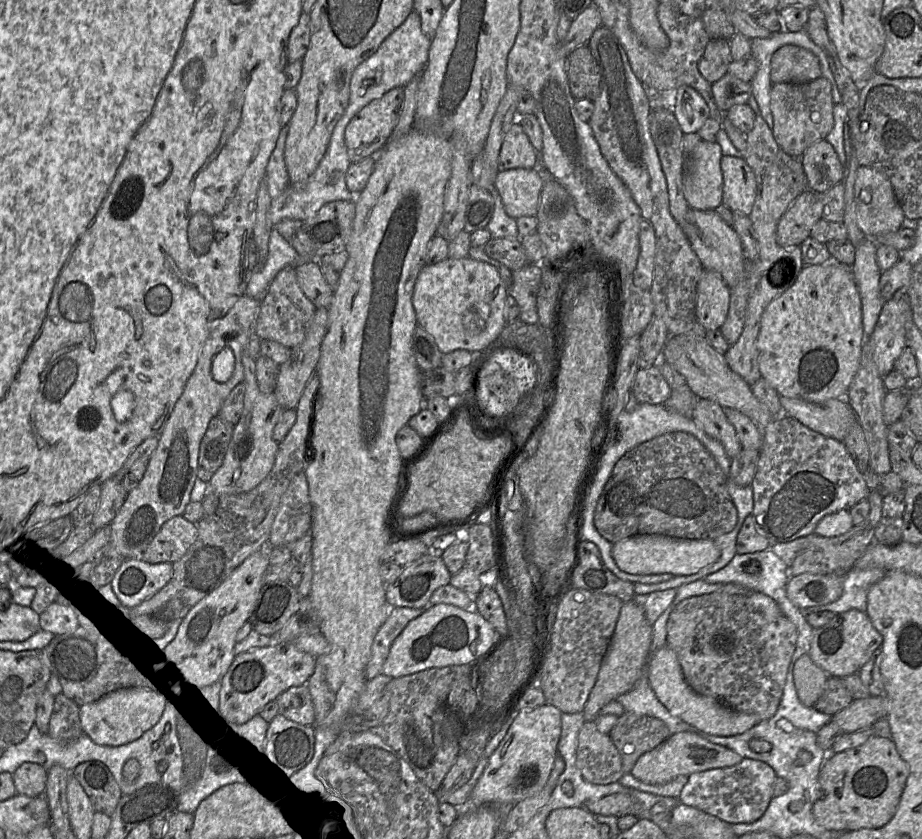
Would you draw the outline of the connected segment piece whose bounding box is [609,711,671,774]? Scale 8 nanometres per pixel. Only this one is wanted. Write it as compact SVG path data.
M625 712L609 732L622 760L623 773L630 773L638 758L671 736L660 719Z

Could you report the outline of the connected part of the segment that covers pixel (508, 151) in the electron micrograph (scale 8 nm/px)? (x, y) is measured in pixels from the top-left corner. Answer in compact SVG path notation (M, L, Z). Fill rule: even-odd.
M515 121L505 134L499 153L499 171L513 168L532 169L536 165L537 151Z

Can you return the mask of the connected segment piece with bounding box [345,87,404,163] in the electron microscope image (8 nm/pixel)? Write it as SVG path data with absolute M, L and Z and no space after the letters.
M404 87L393 88L382 97L371 101L351 119L345 129L345 144L351 163L359 162L367 157L375 157L393 138L393 131L400 116L403 99Z

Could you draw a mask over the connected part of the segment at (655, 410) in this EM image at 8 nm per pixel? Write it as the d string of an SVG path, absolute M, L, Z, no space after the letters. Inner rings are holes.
M639 403L633 411L623 410L617 418L617 435L607 442L607 449L604 454L600 457L599 470L592 482L591 487L587 492L587 496L584 503L584 522L582 527L583 540L593 542L599 549L603 562L606 567L619 579L629 581L633 584L644 583L644 584L654 584L663 581L667 581L673 577L673 574L663 573L663 574L629 574L622 571L614 561L612 557L612 543L606 540L600 535L594 525L594 513L601 495L601 492L608 481L611 472L618 462L618 460L629 450L638 446L639 444L646 442L656 436L660 436L669 432L683 431L695 436L704 447L712 454L723 473L727 477L727 488L728 488L728 478L731 466L731 458L726 454L723 445L709 436L695 421L692 417L684 416L671 409L669 409L665 404L651 404L651 403Z

